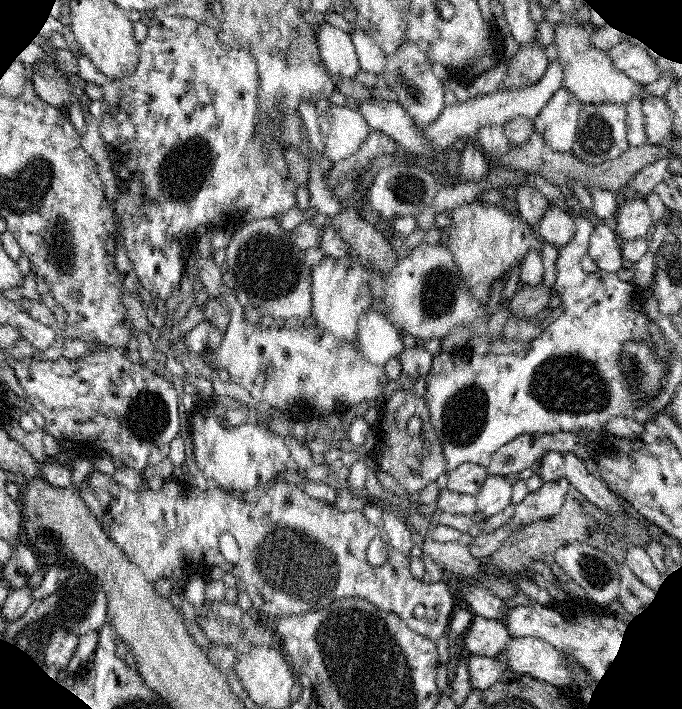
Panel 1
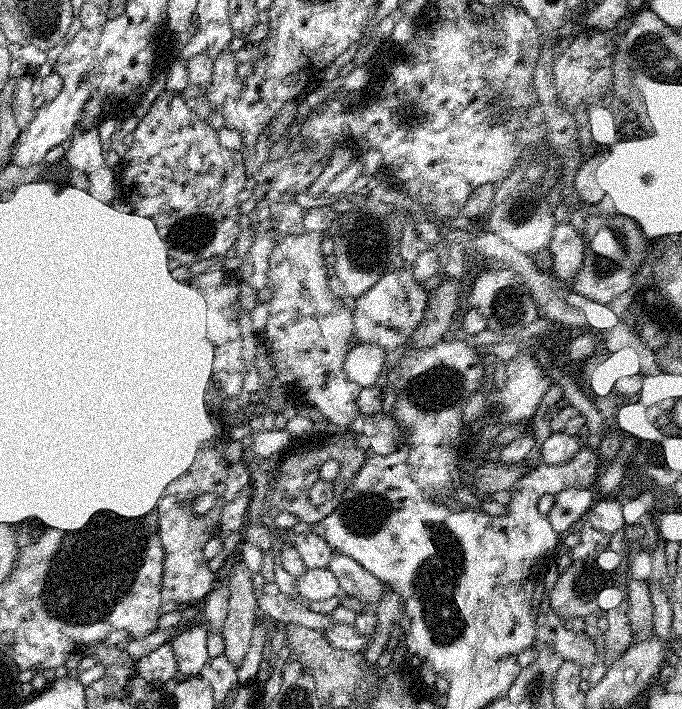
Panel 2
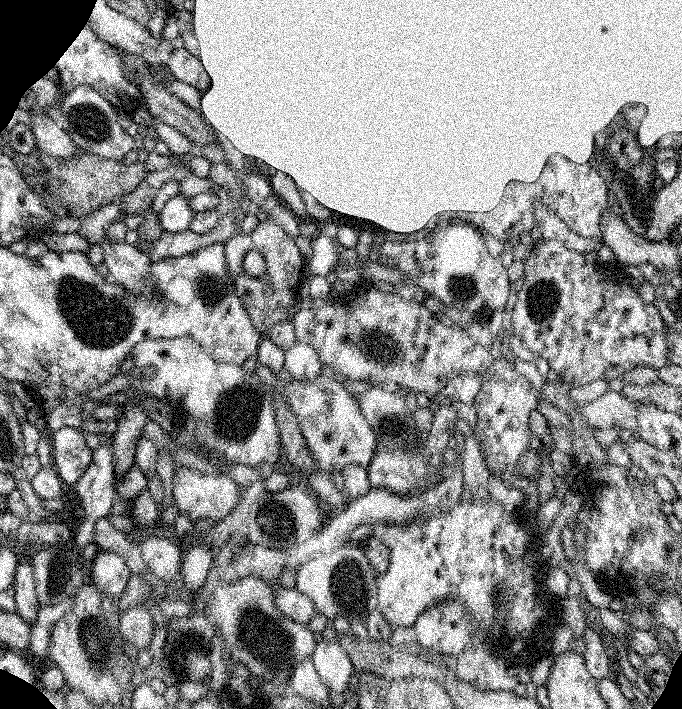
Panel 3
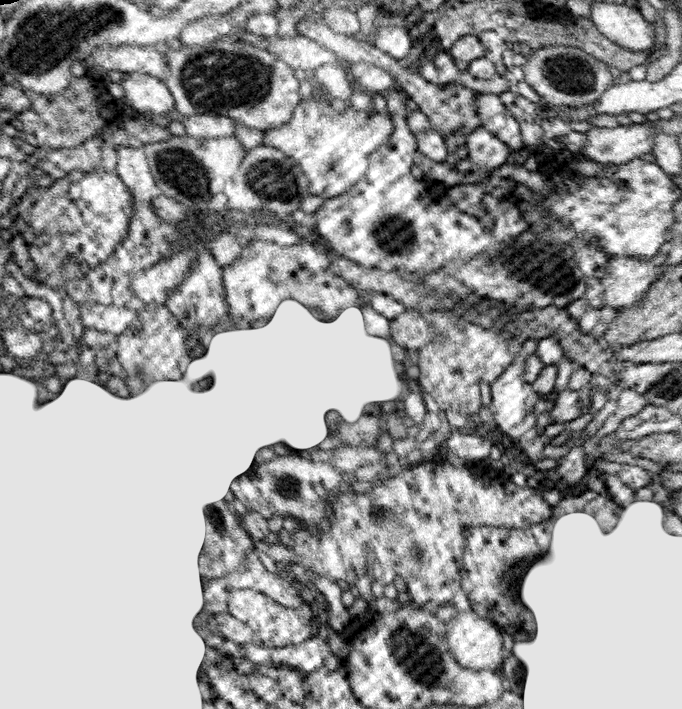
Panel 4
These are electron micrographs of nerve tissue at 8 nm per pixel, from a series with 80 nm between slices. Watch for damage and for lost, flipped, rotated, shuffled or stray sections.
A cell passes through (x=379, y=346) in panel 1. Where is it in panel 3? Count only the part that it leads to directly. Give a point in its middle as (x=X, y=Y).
(x=301, y=363)

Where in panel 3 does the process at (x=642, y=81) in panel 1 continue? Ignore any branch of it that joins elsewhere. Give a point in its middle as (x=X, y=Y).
(x=11, y=632)

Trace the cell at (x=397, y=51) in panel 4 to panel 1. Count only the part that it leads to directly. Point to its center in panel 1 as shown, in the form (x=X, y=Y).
(x=557, y=124)

